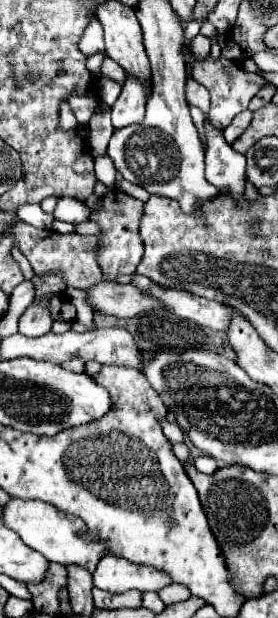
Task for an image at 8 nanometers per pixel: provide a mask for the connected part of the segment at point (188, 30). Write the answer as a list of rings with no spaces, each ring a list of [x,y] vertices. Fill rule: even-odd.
[[[203,19],[203,21],[192,21],[185,24],[185,30],[184,30],[184,45],[187,47],[187,51],[189,51],[189,54],[192,54],[191,47],[189,47],[189,43],[191,42],[191,39],[195,37],[195,35],[199,34],[200,28],[202,25],[207,21],[207,19]]]

